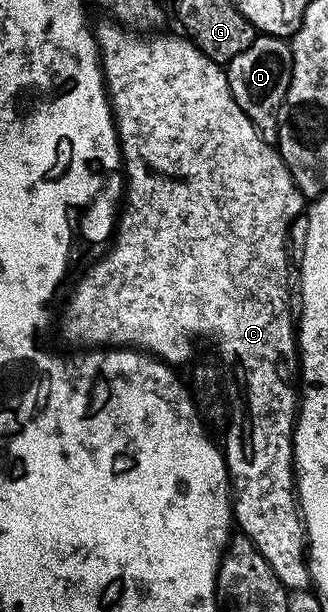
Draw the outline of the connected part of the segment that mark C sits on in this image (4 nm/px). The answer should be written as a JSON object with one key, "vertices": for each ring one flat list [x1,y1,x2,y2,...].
{"vertices":[[107,20,99,27,95,27,94,33,96,35,96,44,100,48,100,60,104,67,104,81,108,87,108,96,112,103,112,117,116,120,116,129,120,139,120,152,122,155,122,170,126,175,126,189,122,194,122,209,118,214,118,225,114,230,114,241,107,247,106,253,99,260,87,267,84,279,76,286,76,291,72,294,72,299,68,302,68,307,64,310,64,334,72,342,81,342,81,347,84,348,124,348,132,347,138,350,143,350,157,358,161,362,169,364,177,364,176,362,184,362,192,354,192,338,196,338,200,334,200,330,209,330,212,333,212,338,216,341,216,346,220,349,221,363,228,362,227,369,230,371,230,378,236,381,236,386,240,389,240,399,237,400,236,406,234,402,234,421,231,423,230,429,227,431,228,446,226,445,226,461,228,464,228,477,232,484,232,493,234,495,234,522,237,527,241,526,243,537,249,538,251,542,258,548,258,552,270,564,270,568,278,576,278,580,289,591,305,589,305,574,306,574,306,550,302,542,302,515,298,509,298,495,296,493,297,475,294,473,294,463,292,461,292,432,296,429,296,420,298,417,298,390,291,386,291,382,298,378,298,326,294,321,294,306,288,303,288,222,292,222,296,217,303,215,306,210,306,199,300,193,300,189,294,184,292,179,292,171,289,170,285,164,284,159,280,157,280,151,275,145,272,146,267,142,267,137,262,136,261,131,256,129,250,119,242,112,242,108,238,108,238,104,234,100,234,96,230,92,230,84,228,83,228,76,225,67,221,63,210,60,205,54,196,47,196,43,187,36,176,34,156,34,153,38,143,38,143,33,133,32,131,29,125,28,123,25,117,24,115,21]]}

